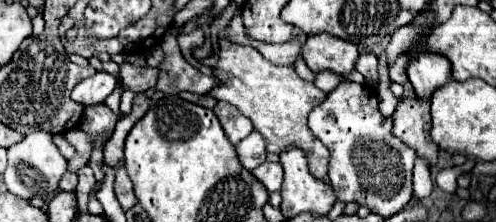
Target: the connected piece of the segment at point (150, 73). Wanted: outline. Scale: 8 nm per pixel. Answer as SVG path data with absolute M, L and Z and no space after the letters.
M130 63L120 65L120 85L124 89L130 89L134 93L144 93L148 89L154 89L158 81L158 69L152 67L136 67Z

